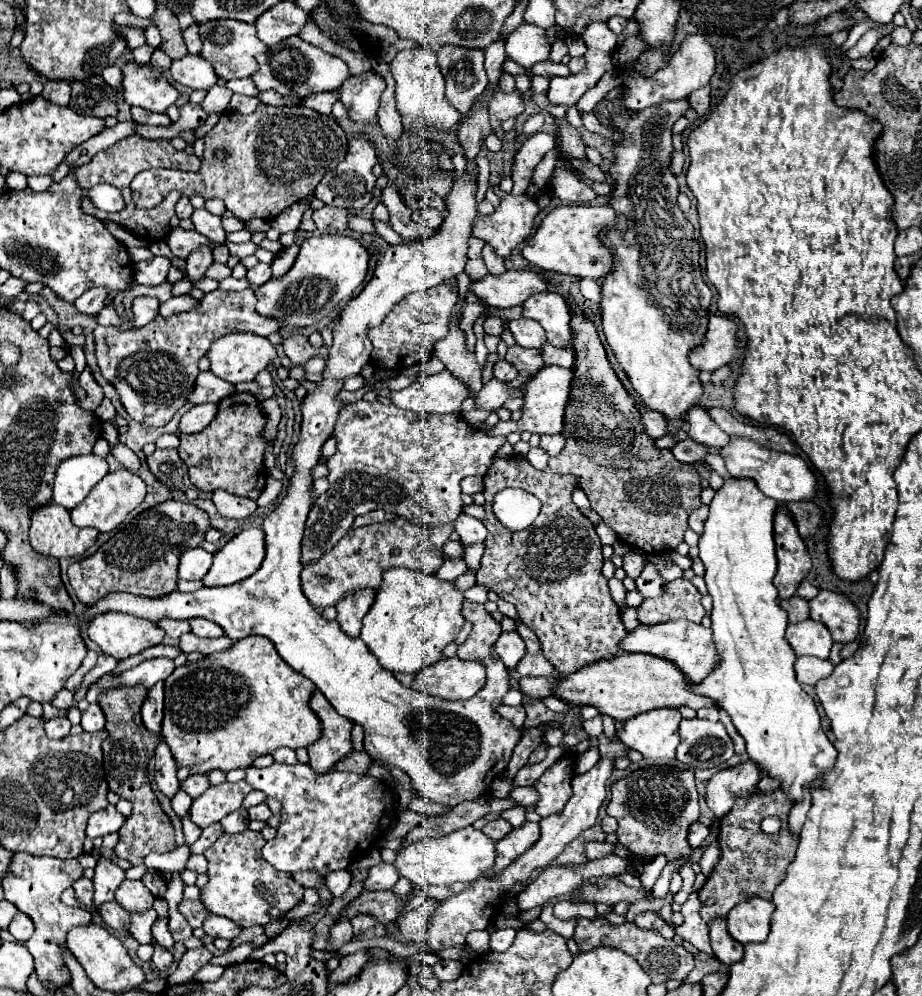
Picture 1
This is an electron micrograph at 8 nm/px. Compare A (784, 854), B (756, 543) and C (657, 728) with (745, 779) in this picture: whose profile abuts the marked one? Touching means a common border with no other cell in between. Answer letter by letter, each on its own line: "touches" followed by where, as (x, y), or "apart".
A: touches (734, 802)
B: touches (756, 763)
C: apart

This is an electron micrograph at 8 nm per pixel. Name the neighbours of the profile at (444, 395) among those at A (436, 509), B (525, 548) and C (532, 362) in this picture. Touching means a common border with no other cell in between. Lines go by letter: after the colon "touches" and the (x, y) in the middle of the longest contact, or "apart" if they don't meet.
A: touches (423, 413)
B: apart
C: apart

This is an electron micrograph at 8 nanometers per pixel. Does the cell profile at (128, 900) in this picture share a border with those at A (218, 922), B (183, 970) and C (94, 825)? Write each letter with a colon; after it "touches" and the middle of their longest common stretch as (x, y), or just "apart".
A: apart
B: apart
C: apart

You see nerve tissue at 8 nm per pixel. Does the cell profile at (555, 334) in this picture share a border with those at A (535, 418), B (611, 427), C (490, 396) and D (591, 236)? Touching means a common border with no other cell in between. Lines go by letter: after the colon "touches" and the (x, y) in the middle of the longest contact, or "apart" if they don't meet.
A: apart
B: touches (570, 323)
C: apart
D: apart

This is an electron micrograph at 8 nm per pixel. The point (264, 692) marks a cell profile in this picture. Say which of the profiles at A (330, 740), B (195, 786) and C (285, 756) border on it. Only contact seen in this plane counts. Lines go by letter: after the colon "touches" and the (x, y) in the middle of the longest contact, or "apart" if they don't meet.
A: touches (315, 715)
B: touches (198, 773)
C: touches (285, 747)

